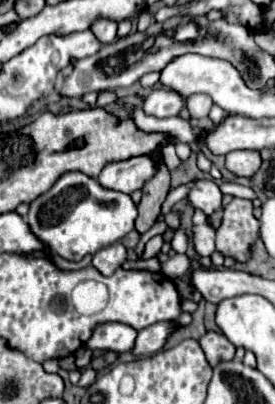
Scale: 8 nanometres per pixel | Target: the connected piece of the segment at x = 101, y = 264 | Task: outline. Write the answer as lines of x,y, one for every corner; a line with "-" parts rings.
121,242
117,244
111,244
111,246
105,246
101,248
95,256
93,256
93,266
103,274
103,276
109,276
113,274
117,268
121,268
121,264
125,262
125,246

